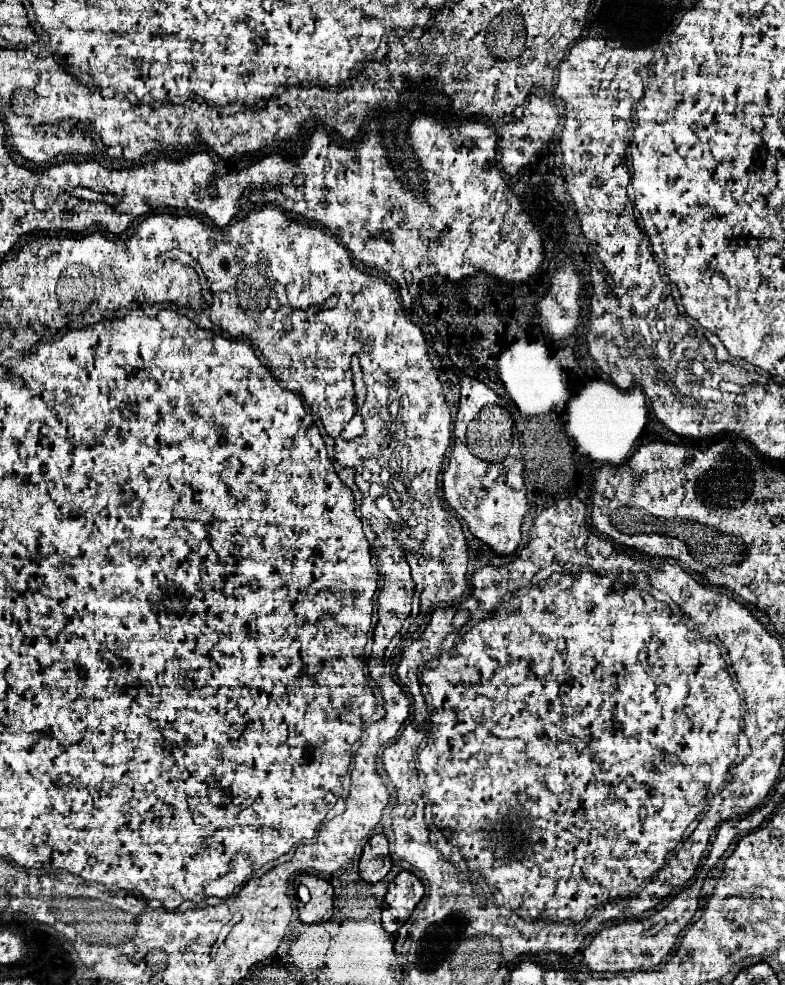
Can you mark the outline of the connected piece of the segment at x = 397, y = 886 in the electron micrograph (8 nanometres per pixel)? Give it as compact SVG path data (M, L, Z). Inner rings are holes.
M399 872L395 880L389 882L385 900L383 900L383 928L387 932L397 932L407 918L411 916L413 908L423 896L423 884L411 872Z

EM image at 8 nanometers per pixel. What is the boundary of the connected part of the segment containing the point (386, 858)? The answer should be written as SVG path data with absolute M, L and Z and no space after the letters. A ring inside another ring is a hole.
M375 834L363 848L363 856L359 860L359 874L367 882L383 880L391 870L391 856L387 848L385 834Z

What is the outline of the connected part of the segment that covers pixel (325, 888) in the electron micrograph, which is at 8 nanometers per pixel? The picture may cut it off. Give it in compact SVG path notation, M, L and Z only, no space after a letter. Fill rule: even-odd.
M301 874L297 882L307 886L311 892L311 900L299 906L301 922L305 924L327 922L333 914L333 886L327 880L311 876L311 874Z

